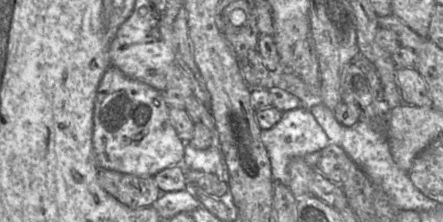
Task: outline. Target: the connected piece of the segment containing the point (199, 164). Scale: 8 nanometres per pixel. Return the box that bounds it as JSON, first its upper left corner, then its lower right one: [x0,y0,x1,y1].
[181,143,228,183]

